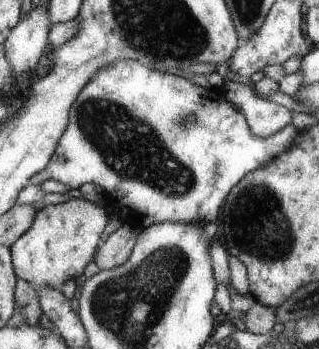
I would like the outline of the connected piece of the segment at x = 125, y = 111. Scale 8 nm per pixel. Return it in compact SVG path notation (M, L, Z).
M119 60L107 69L99 70L99 73L82 89L82 92L75 100L75 104L70 109L70 118L67 132L60 139L55 156L51 158L50 164L31 178L30 184L44 184L46 180L57 180L63 184L67 184L70 189L80 188L88 182L97 184L104 190L104 200L116 202L119 215L118 219L122 224L134 223L140 227L151 227L152 225L171 222L171 223L214 223L218 220L223 204L229 197L230 191L246 176L248 173L254 172L257 168L268 164L273 158L282 154L287 148L294 144L297 131L290 124L289 128L284 127L275 135L262 138L252 132L248 119L245 118L241 111L234 103L231 103L224 97L214 100L202 90L200 86L192 84L190 80L184 76L177 76L168 71L158 71L151 69L144 63L137 60Z

